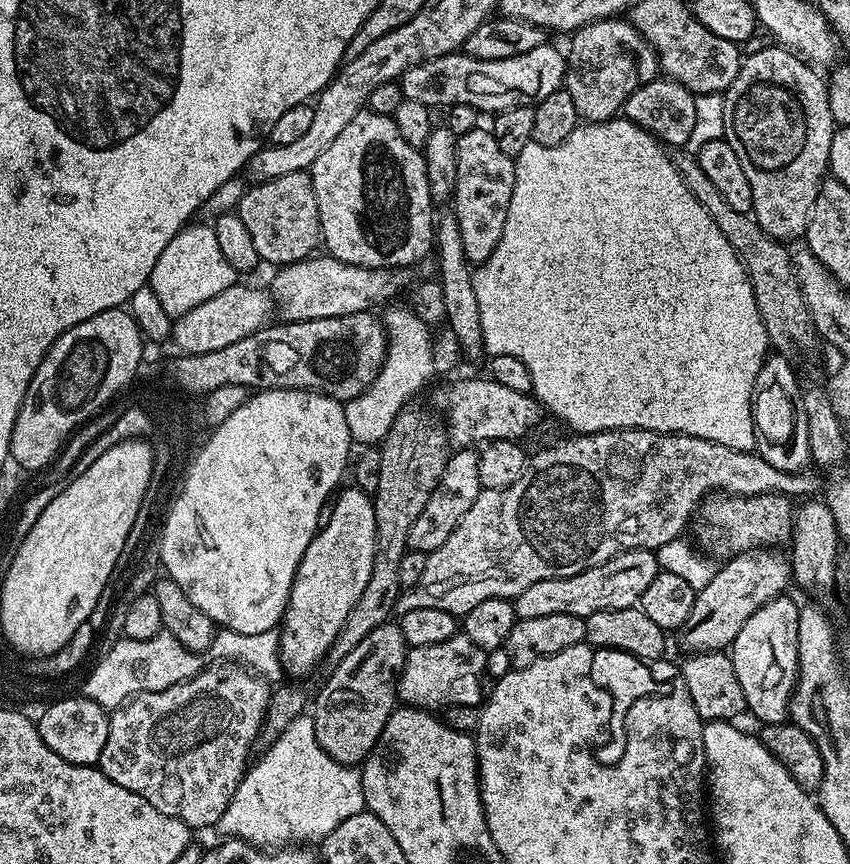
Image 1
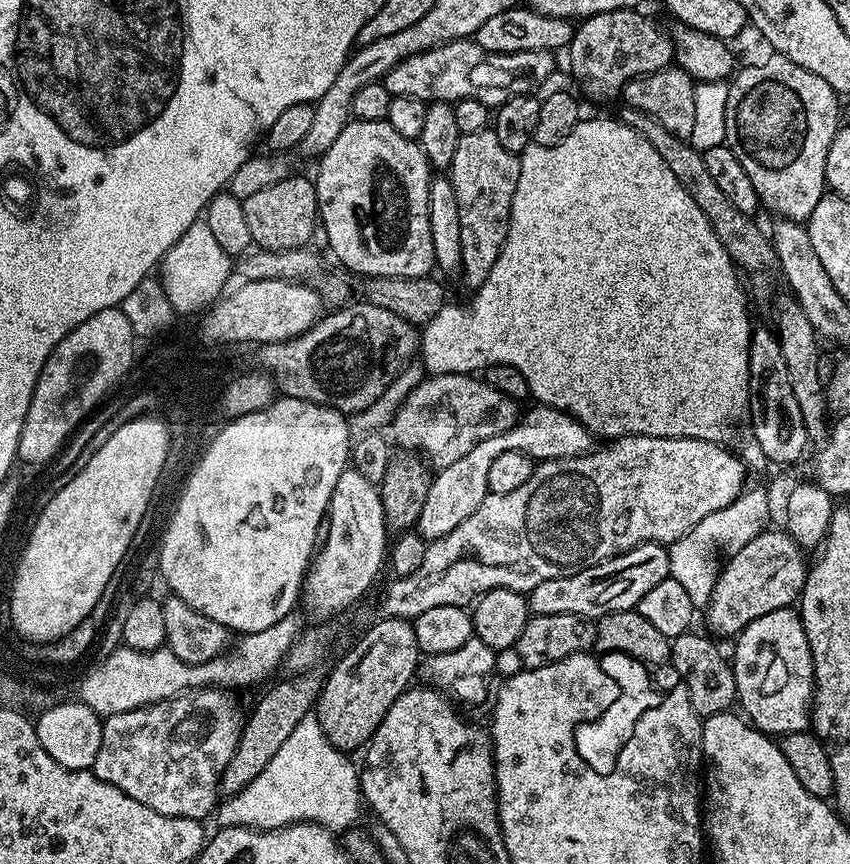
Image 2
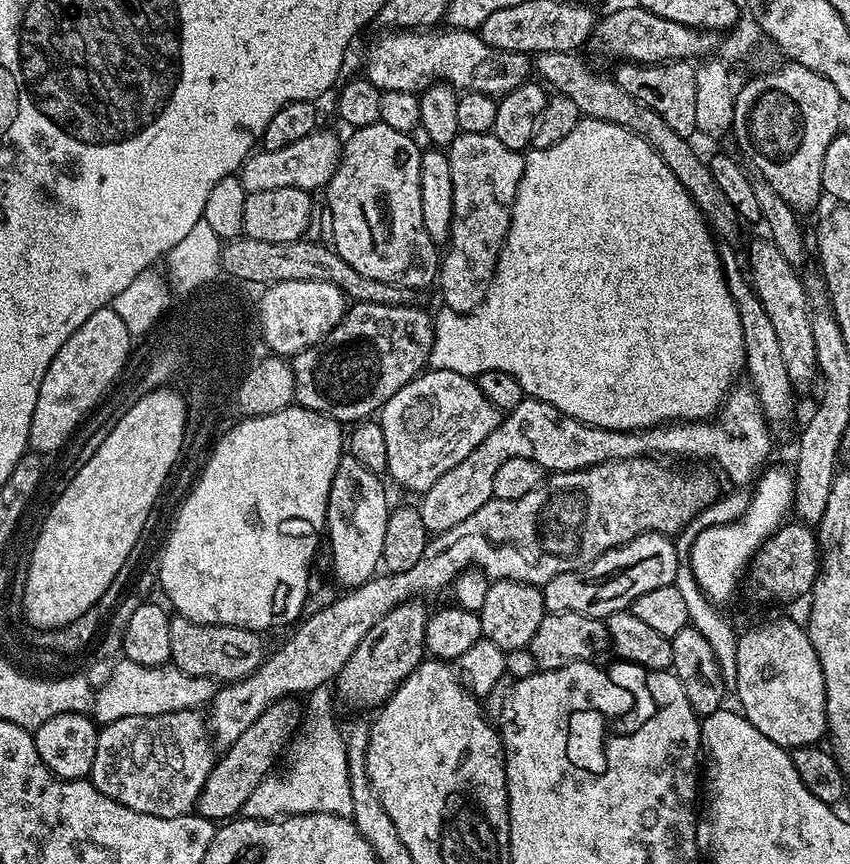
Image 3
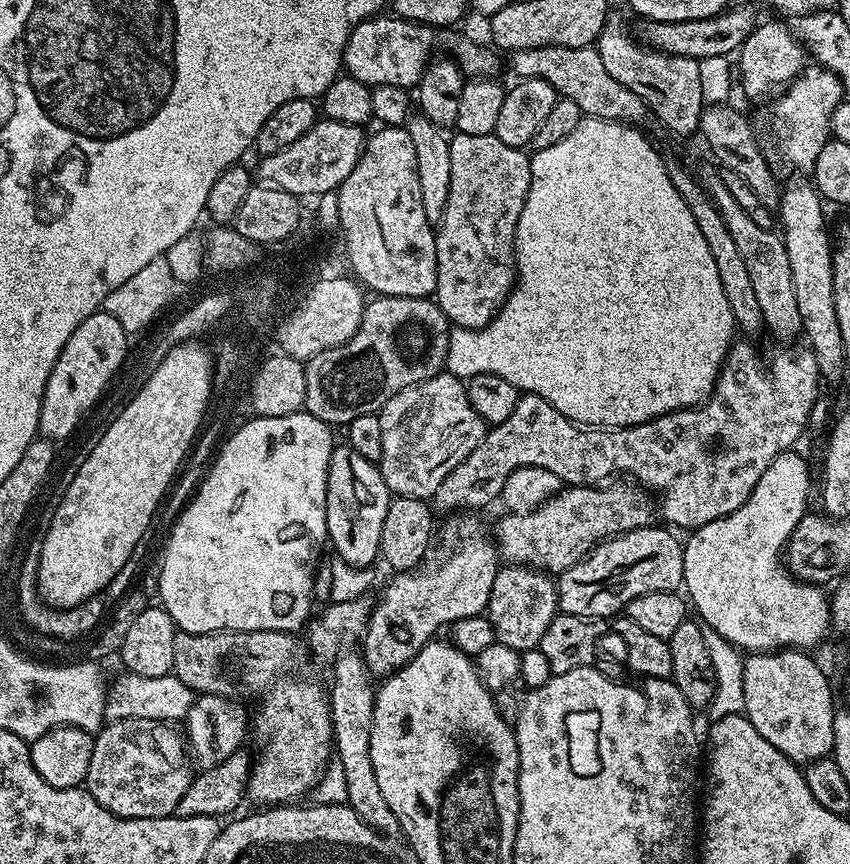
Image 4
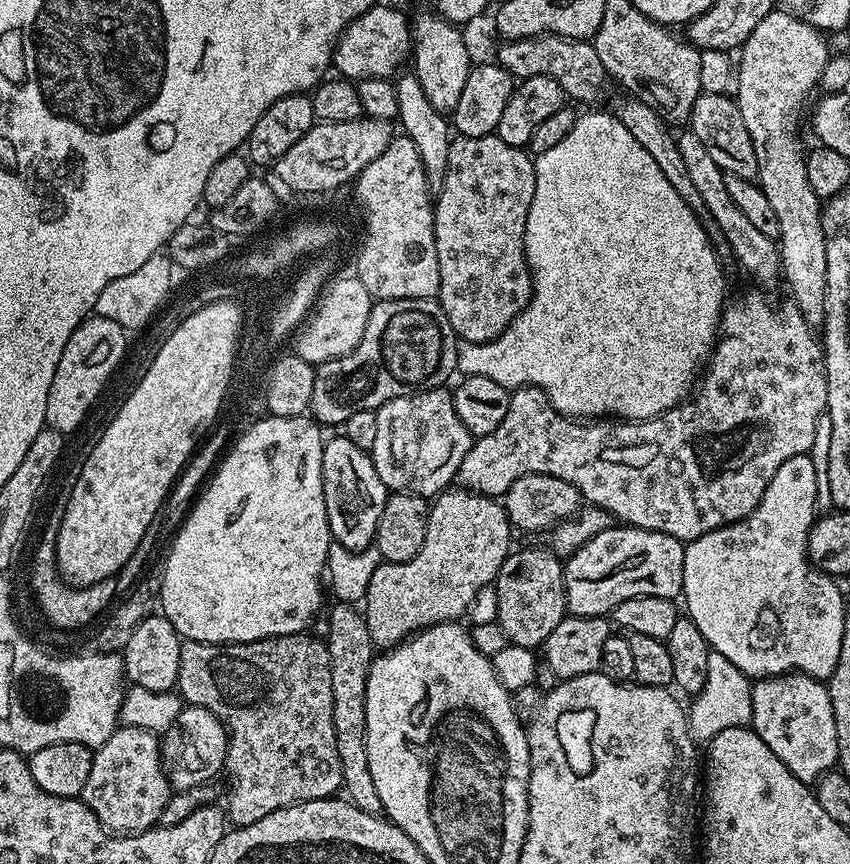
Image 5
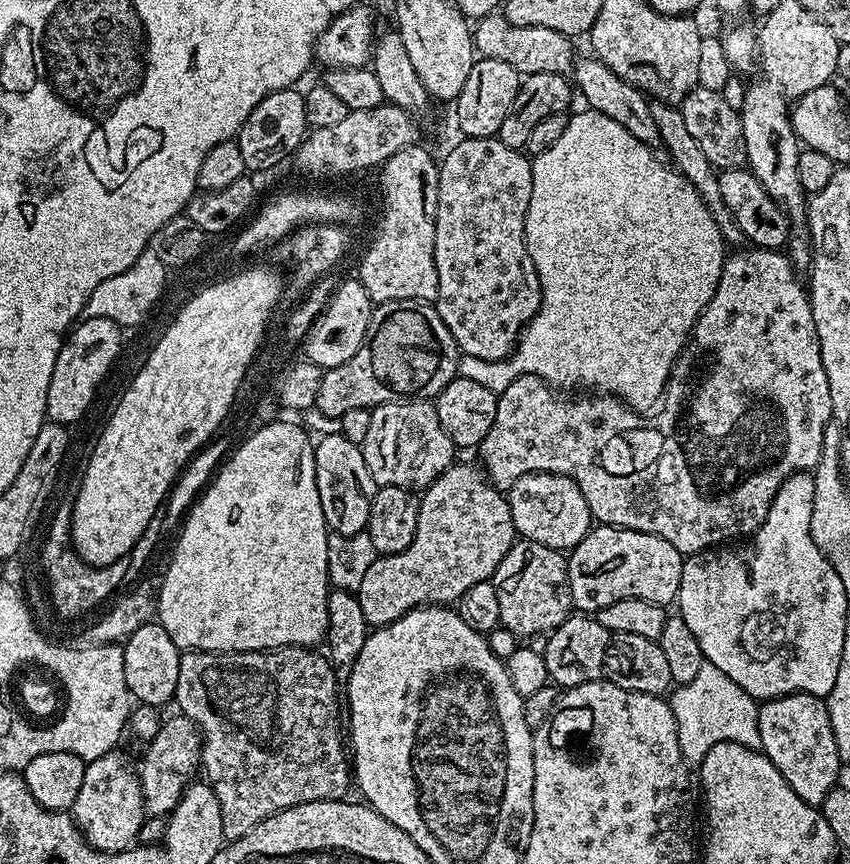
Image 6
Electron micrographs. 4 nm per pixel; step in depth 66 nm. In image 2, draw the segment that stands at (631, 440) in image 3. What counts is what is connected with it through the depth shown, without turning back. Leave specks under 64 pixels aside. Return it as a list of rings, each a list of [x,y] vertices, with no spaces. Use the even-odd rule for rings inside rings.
[[[532,406],[529,412],[525,411],[510,430],[498,434],[494,438],[486,438],[478,442],[458,458],[458,462],[450,462],[450,466],[439,469],[433,475],[432,485],[426,494],[426,502],[422,502],[422,514],[418,514],[415,531],[425,542],[431,542],[438,538],[446,538],[454,526],[462,526],[478,506],[490,493],[488,490],[488,478],[490,476],[490,465],[498,454],[517,452],[526,454],[533,462],[541,460],[561,460],[571,456],[581,456],[593,451],[593,433],[589,432],[583,424],[568,413],[557,408],[545,408],[543,406]]]

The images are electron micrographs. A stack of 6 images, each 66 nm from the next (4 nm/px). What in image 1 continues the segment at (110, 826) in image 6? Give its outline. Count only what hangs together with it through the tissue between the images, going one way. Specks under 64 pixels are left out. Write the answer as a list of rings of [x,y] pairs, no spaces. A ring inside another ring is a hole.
[[[235,662],[205,667],[194,678],[166,690],[141,692],[111,713],[98,767],[118,786],[126,786],[126,790],[146,798],[154,810],[186,822],[193,830],[211,829],[222,818],[222,810],[230,806],[238,782],[242,782],[250,767],[248,755],[252,743],[261,739],[269,695],[269,685],[263,679]]]

